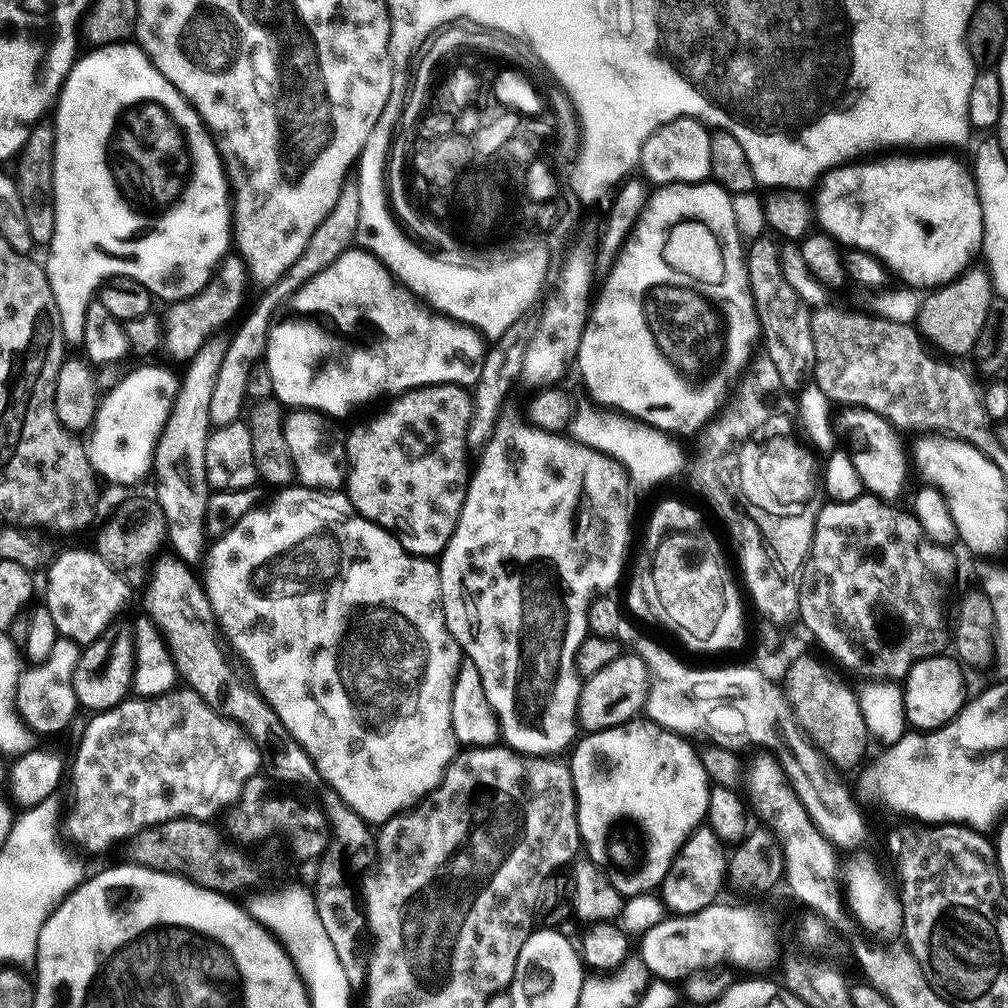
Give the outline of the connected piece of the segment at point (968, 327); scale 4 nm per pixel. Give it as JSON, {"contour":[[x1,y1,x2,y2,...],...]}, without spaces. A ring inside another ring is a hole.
{"contour":[[955,282,941,286,929,291,921,299,920,313,914,321,915,327,933,349,937,348,935,349,937,353,948,358,964,356,979,340,981,343,984,336,984,323,989,310,992,309,993,299,982,298,982,292,960,292]]}

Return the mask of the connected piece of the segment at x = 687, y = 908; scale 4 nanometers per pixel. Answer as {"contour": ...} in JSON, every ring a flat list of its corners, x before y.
{"contour":[[707,826,696,828,673,859,661,882,660,897,665,909,675,915,688,915,715,903,719,897,717,894,720,888,723,889,727,879,727,857,723,841,713,834,711,828]]}

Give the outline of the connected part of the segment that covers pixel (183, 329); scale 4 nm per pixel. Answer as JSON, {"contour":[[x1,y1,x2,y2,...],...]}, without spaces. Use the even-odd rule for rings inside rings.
{"contour":[[229,252,203,290,185,300,175,301,164,314,162,344,169,356,181,363,189,362,208,337,223,329,223,325,241,309,243,301,238,299,238,290,246,290,245,264,237,253]]}

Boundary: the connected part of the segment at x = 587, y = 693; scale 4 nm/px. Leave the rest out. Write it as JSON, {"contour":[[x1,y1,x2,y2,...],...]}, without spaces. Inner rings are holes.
{"contour":[[619,654,593,676,596,680,587,677,592,684,586,680,581,683,580,693,583,694,584,700,581,698,577,700,576,719,584,716,584,720,579,724,579,727,582,729,585,724,588,724,588,727,583,730,585,733,601,732,607,728,618,726,616,720,624,724,627,722,624,716,628,717,629,720,634,720,645,711,650,681,646,664,642,662,642,658,635,654,629,654,629,656]]}

